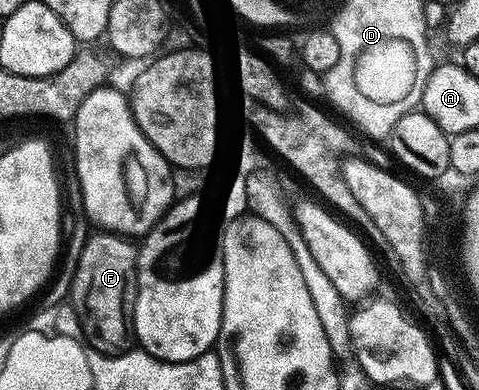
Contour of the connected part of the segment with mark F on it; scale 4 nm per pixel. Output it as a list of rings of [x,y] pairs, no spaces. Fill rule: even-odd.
[[[99,233],[99,238],[90,238],[78,254],[74,275],[70,278],[68,302],[78,314],[83,336],[87,344],[104,354],[123,354],[132,346],[134,324],[134,297],[138,295],[138,252],[129,237],[120,234]]]

